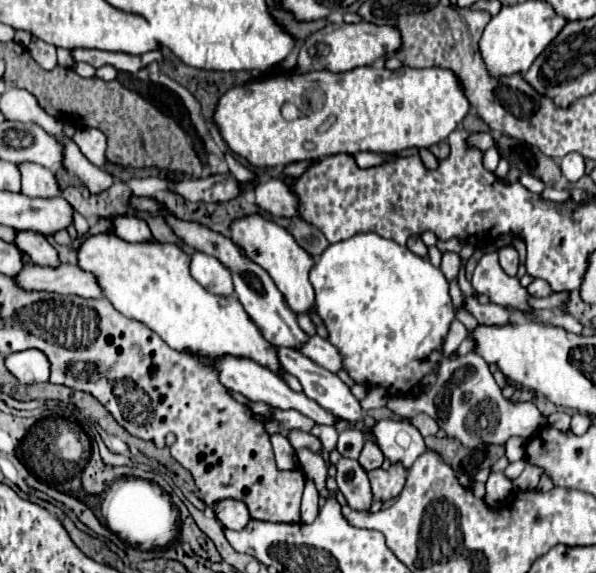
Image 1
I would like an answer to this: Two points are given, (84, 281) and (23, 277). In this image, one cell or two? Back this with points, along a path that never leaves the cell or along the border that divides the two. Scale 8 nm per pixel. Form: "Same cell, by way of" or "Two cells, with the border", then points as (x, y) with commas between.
Same cell, by way of (54, 284)

